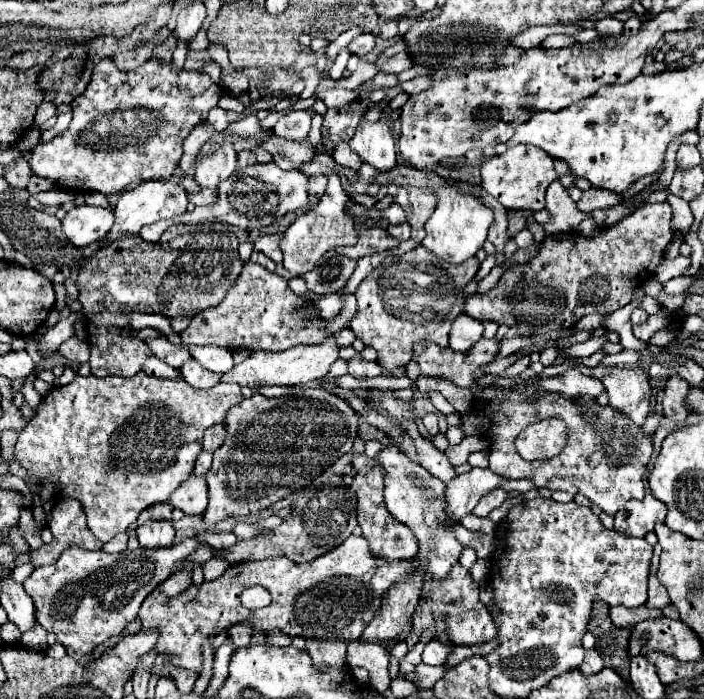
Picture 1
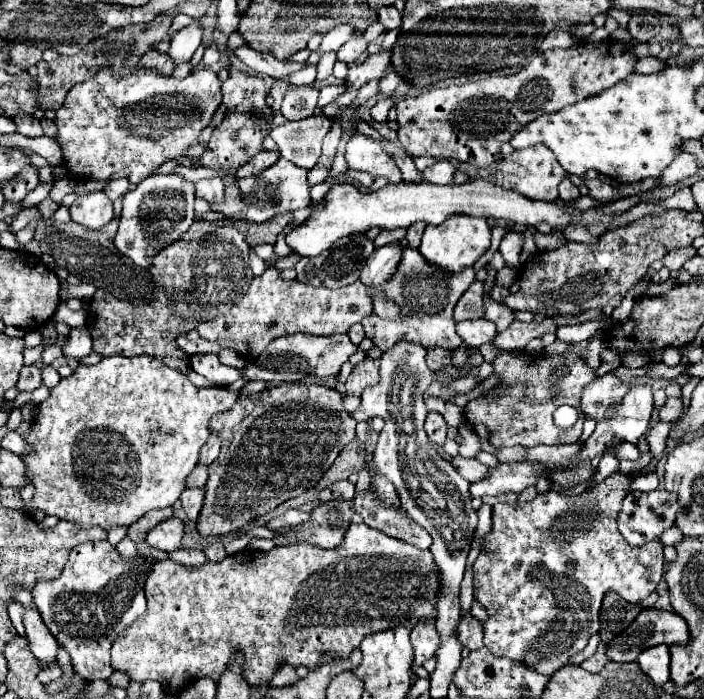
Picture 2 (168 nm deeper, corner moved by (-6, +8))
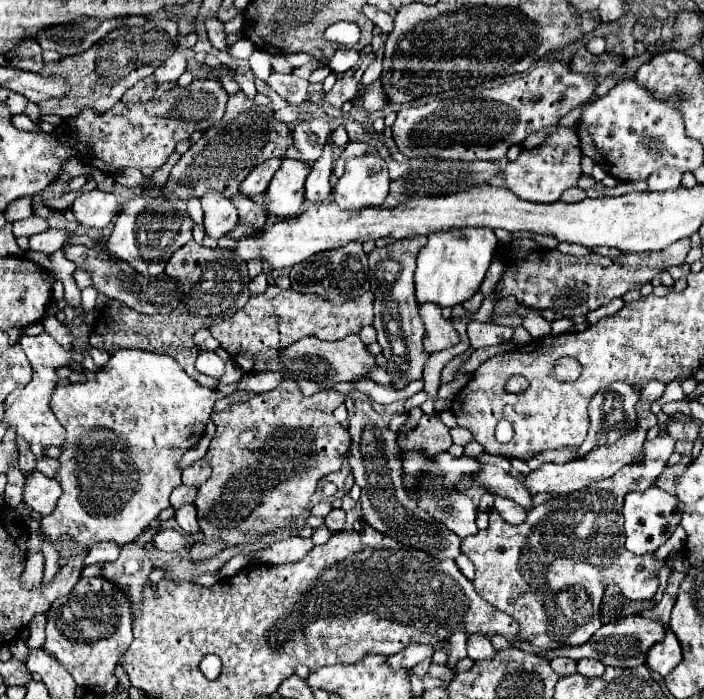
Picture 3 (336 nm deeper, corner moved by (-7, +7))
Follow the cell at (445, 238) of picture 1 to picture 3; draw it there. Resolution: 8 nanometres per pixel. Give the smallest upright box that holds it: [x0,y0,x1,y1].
[414,228,498,308]

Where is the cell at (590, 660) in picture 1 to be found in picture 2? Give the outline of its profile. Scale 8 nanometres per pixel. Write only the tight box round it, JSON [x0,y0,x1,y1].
[581,643,609,673]

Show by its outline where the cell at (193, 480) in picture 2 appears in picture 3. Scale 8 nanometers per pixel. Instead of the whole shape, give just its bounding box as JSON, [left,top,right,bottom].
[170,484,198,510]

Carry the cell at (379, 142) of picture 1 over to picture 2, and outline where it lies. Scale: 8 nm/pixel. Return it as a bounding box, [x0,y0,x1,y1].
[345,133,401,183]

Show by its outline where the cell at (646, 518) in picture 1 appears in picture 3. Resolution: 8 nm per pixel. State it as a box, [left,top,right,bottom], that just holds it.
[622,486,684,554]

